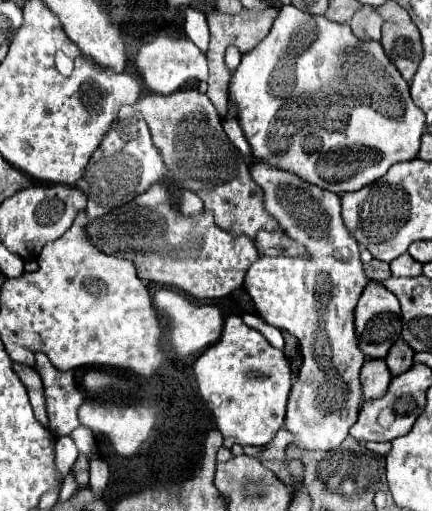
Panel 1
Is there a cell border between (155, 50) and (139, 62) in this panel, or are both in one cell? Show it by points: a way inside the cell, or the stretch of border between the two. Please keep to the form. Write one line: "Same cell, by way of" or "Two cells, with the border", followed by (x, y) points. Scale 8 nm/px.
Same cell, by way of (147, 54)

